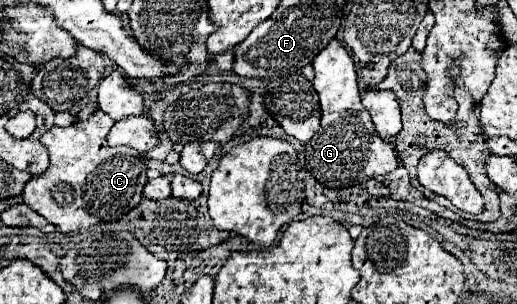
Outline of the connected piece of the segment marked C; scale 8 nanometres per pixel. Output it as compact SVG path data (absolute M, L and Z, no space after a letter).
M96 110L90 120L74 122L66 128L50 128L40 136L48 150L50 166L44 174L34 176L24 188L24 202L44 216L60 232L76 232L100 222L100 212L108 212L120 220L142 200L146 182L144 158L134 148L108 146L106 136L114 120Z

